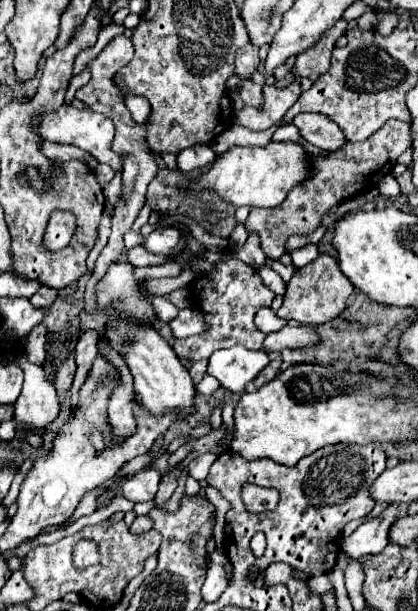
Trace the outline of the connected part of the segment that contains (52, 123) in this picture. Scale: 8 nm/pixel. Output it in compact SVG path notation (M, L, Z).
M62 104L58 112L42 112L40 114L40 136L44 136L44 140L50 140L50 142L78 146L84 152L90 152L92 156L96 156L98 162L108 164L114 172L122 170L122 158L112 150L112 140L114 140L112 120L108 120L106 116L98 112L92 112L90 108L76 110L74 106Z

